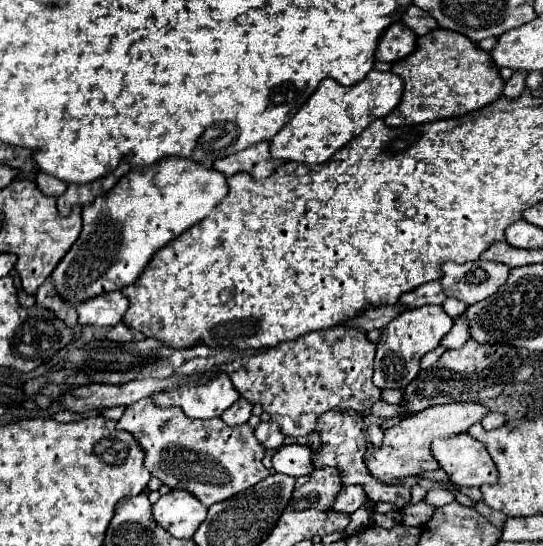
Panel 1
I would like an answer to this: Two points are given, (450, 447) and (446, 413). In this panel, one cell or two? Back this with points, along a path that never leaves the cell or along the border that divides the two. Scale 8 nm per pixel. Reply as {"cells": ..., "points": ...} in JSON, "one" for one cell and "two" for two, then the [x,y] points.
{"cells":"two","points":[[440,468],[437,459],[433,458],[433,453],[431,450],[433,440],[435,438],[451,437],[455,434],[460,434],[461,432],[469,431]]}

